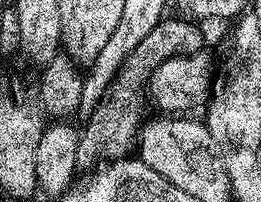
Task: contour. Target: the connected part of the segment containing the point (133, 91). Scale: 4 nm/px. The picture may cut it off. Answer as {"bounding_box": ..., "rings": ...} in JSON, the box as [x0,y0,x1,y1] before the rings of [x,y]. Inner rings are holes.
{"bounding_box":[77,18,203,169],"rings":[[[164,18],[145,36],[141,43],[126,57],[125,64],[118,70],[117,76],[110,82],[105,96],[88,113],[89,118],[85,128],[82,127],[79,135],[77,158],[82,169],[89,167],[93,162],[108,158],[128,157],[136,147],[138,133],[142,129],[145,117],[143,114],[148,107],[147,86],[157,70],[171,58],[179,54],[191,55],[200,53],[203,49],[203,34],[196,23],[185,18]]]}

